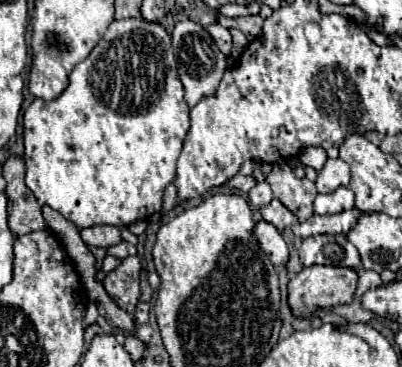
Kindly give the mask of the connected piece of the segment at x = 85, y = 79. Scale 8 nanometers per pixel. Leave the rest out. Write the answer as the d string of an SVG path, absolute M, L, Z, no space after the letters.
M122 19L112 21L106 35L98 41L98 45L92 49L92 53L76 65L76 69L70 73L68 87L64 93L52 101L46 99L34 99L32 105L24 113L24 163L26 163L26 187L34 193L36 201L40 205L50 205L58 213L62 213L68 221L72 221L78 229L94 227L94 225L114 225L114 227L128 227L136 221L148 219L150 215L158 213L162 209L162 195L164 189L174 181L176 175L176 159L182 151L184 137L190 129L190 107L184 101L184 87L178 79L176 71L176 59L172 53L170 35L160 23L150 23L144 19Z

